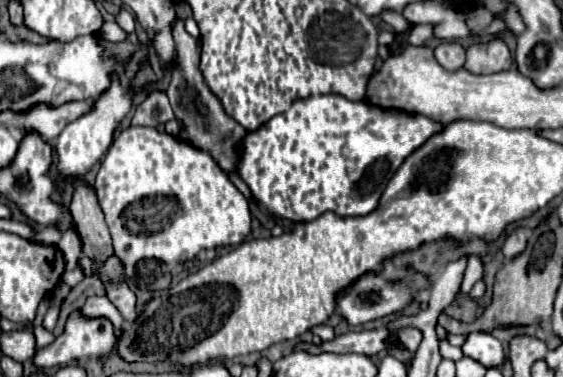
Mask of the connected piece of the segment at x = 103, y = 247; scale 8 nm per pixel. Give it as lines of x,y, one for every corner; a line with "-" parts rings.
81,181
75,183
71,213
83,243
83,255
93,257
93,261
105,261
105,257
111,257
113,255
111,235
105,217
97,205
95,189
91,185
85,185

